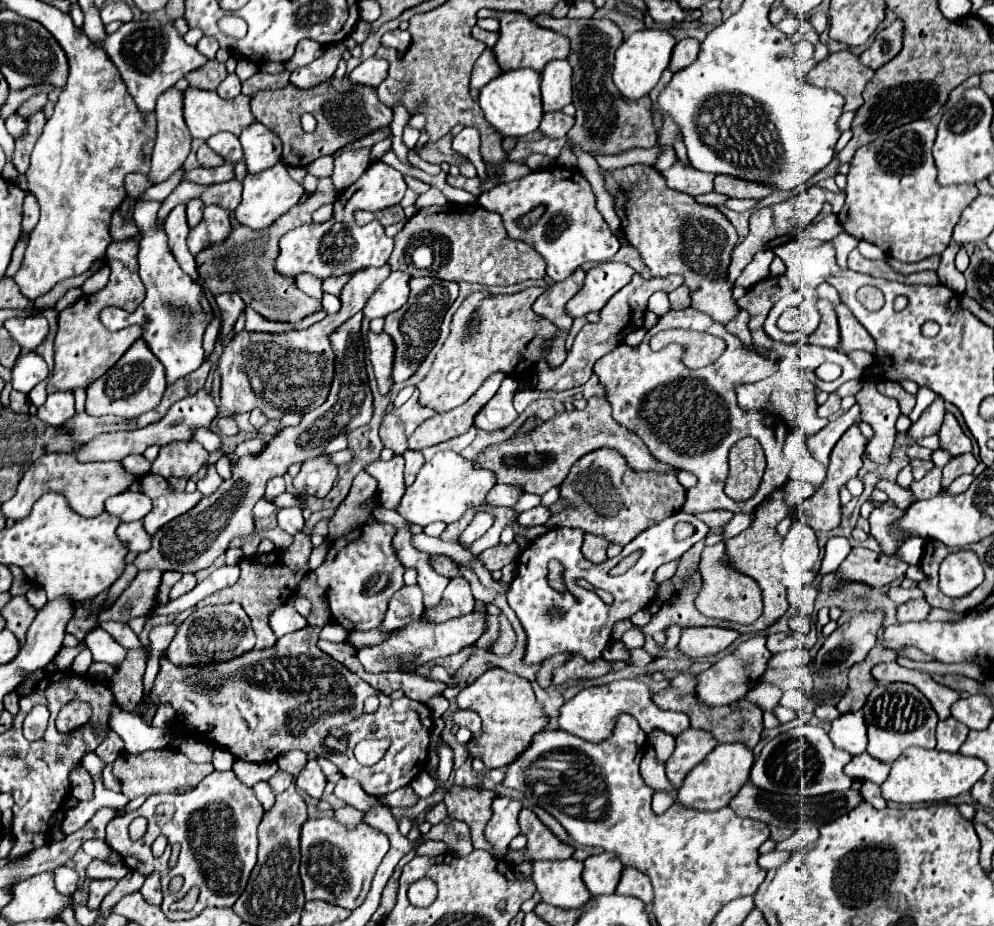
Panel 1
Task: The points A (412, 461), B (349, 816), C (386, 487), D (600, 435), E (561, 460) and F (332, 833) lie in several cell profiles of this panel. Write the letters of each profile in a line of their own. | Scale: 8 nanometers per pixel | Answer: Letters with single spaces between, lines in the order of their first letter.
A
B
C
D E
F

